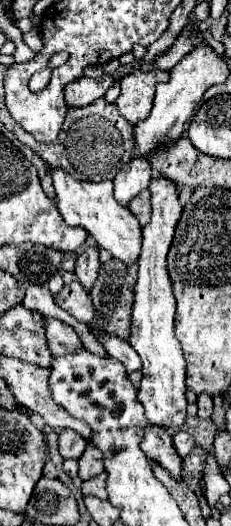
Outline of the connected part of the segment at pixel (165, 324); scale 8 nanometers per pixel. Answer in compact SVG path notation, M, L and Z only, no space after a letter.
M152 177L148 191L152 203L152 219L142 229L144 243L138 259L138 283L134 287L130 325L130 345L144 363L142 385L136 393L136 401L144 407L144 415L150 423L166 429L178 429L186 417L186 361L182 357L180 343L174 337L176 299L172 293L172 279L166 269L166 255L174 237L174 227L182 213L182 203L176 185L166 177Z

